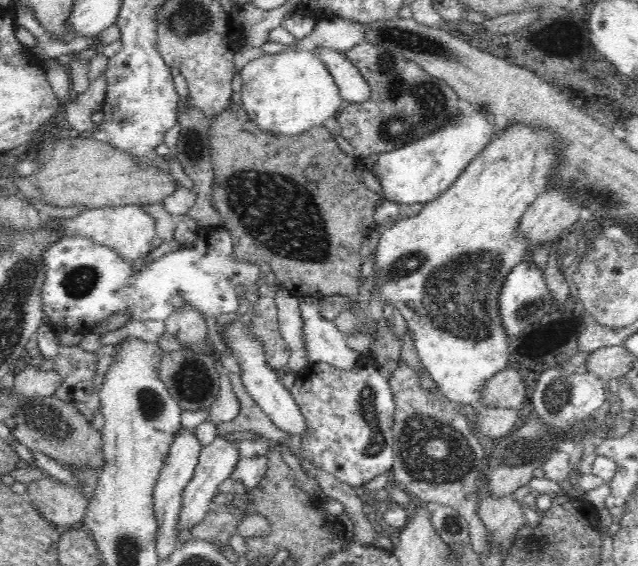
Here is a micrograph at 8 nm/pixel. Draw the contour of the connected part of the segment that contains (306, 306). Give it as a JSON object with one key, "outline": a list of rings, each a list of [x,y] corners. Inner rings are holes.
{"outline":[[[311,296],[297,298],[308,366],[325,362],[342,370],[353,369],[360,355],[349,349],[347,336],[335,326],[333,320],[321,316],[318,300]]]}

